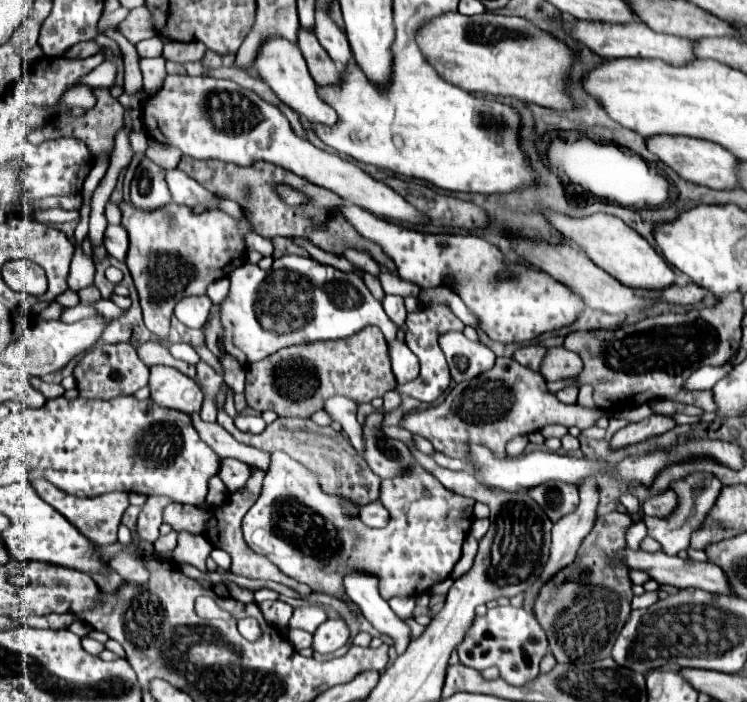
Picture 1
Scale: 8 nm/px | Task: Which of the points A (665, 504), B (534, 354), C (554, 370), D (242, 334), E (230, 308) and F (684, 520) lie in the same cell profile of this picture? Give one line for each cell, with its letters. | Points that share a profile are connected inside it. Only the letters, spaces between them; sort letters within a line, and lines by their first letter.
A
B
C
D E
F

